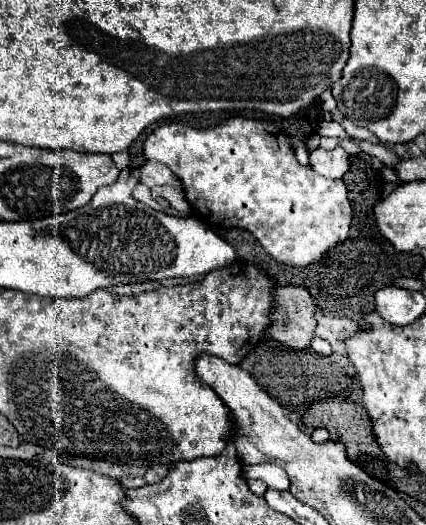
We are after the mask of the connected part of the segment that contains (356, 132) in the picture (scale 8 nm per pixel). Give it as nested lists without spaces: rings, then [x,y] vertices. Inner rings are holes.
[[[344,120],[344,128],[346,128],[346,132],[348,132],[348,136],[352,136],[352,138],[364,138],[364,140],[372,140],[372,142],[380,142],[370,130],[366,130],[366,128],[360,128],[360,126],[356,126],[352,120]]]

